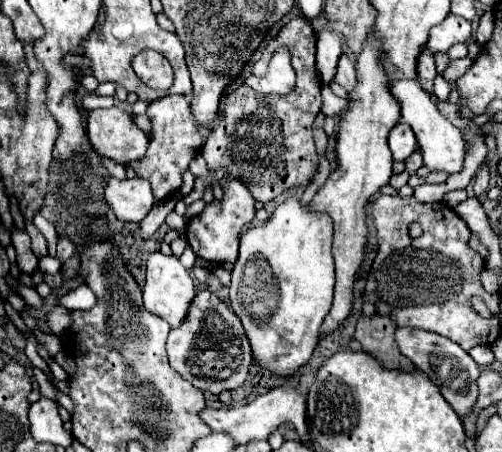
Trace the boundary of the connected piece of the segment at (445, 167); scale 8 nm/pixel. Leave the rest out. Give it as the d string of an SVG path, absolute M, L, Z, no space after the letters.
M416 79L410 81L396 81L392 83L392 95L402 103L402 121L406 121L416 139L418 145L422 149L424 155L424 165L430 171L446 171L446 173L458 173L462 171L464 165L464 139L462 139L462 131L456 129L454 125L450 125L440 111L436 109L434 99L422 91L422 87L418 85Z

